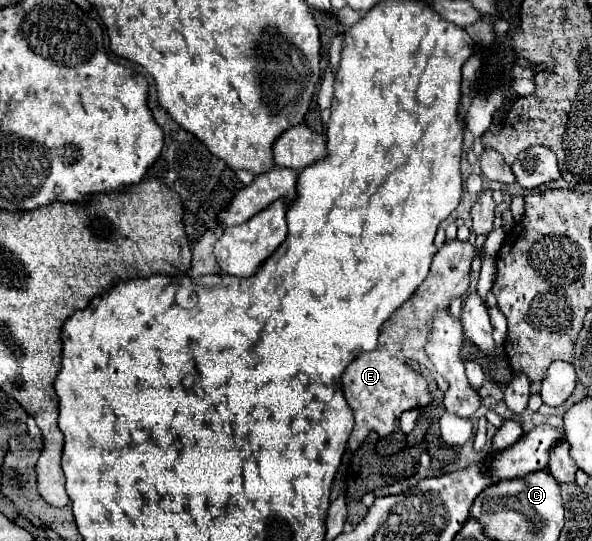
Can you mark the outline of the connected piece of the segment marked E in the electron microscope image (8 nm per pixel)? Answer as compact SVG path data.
M452 240L452 242L444 242L444 246L434 254L432 264L430 264L430 274L426 276L426 280L418 286L418 290L414 292L414 296L404 302L380 328L380 336L378 336L378 348L368 352L368 354L360 354L342 374L342 392L346 396L346 402L350 404L352 412L354 412L354 430L350 434L348 440L348 450L350 454L354 454L360 444L364 442L364 438L370 432L376 432L380 438L392 434L396 430L396 424L400 420L400 416L406 410L414 410L414 408L426 408L430 404L430 390L428 390L428 382L424 376L424 370L432 370L430 360L424 354L424 342L428 338L428 326L432 320L432 314L436 308L448 308L450 300L456 296L466 296L468 286L470 286L470 264L476 256L476 248L468 242L462 240Z

